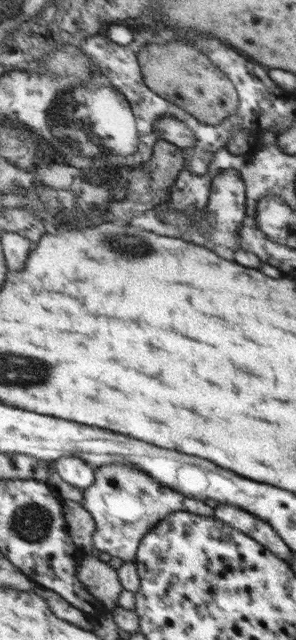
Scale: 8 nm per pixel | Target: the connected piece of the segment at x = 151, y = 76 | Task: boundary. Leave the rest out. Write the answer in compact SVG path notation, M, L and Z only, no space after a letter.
M169 41L169 43L149 43L138 51L138 63L142 70L142 80L163 99L169 99L180 107L187 109L202 123L217 126L226 119L233 119L239 112L241 104L234 82L195 45L184 41Z

